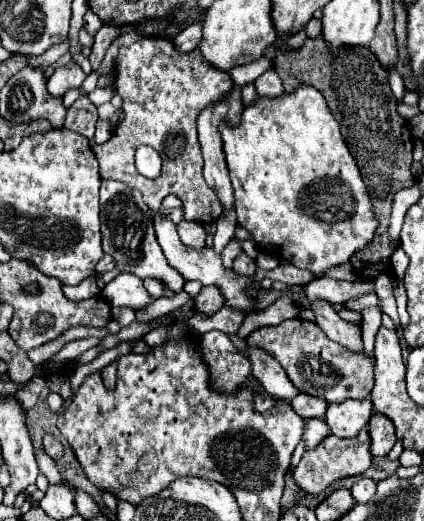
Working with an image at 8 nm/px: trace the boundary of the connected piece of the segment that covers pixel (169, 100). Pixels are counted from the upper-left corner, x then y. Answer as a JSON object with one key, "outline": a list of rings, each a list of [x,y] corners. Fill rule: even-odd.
{"outline":[[[141,38],[139,42],[135,42],[131,46],[119,48],[119,54],[115,58],[115,88],[117,88],[117,94],[123,98],[125,120],[121,124],[117,124],[113,136],[107,142],[91,146],[91,150],[93,150],[93,154],[99,162],[101,178],[121,180],[121,182],[141,190],[145,204],[153,212],[159,210],[161,200],[165,196],[175,194],[183,202],[185,218],[189,222],[201,222],[201,224],[215,222],[221,216],[223,206],[221,206],[215,190],[211,190],[205,184],[205,178],[203,178],[203,156],[201,156],[201,148],[199,148],[199,142],[197,142],[197,116],[211,102],[219,102],[219,98],[225,98],[233,90],[231,76],[227,72],[217,72],[217,68],[209,68],[201,60],[197,50],[193,50],[189,54],[181,54],[173,48],[171,40]],[[141,144],[153,146],[161,154],[161,160],[165,164],[165,170],[161,172],[161,176],[157,176],[153,180],[147,180],[135,168],[135,150]]]}

